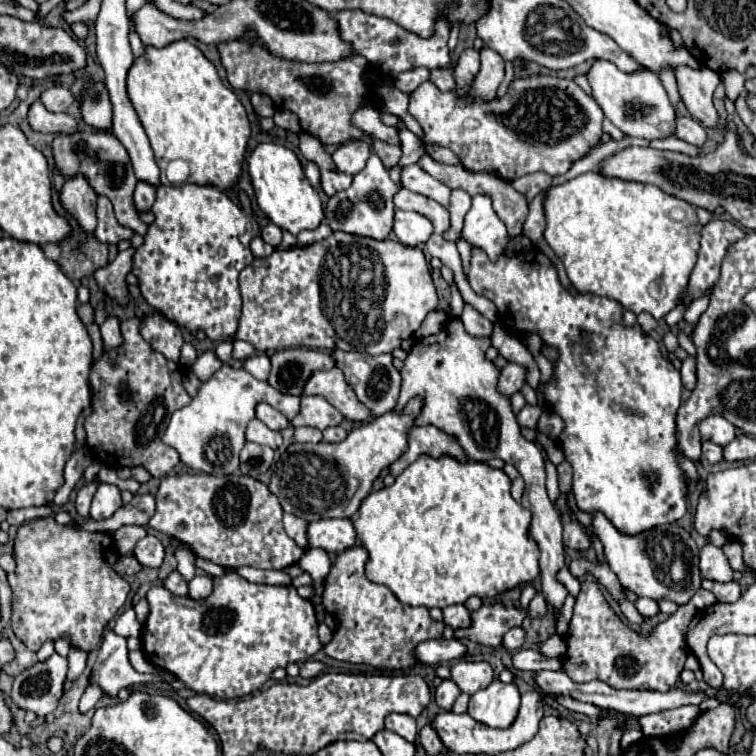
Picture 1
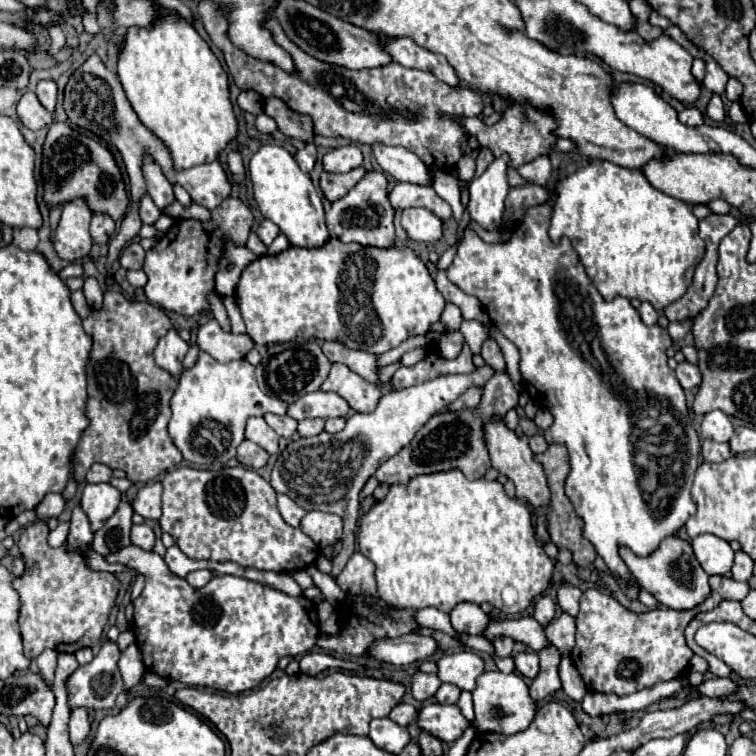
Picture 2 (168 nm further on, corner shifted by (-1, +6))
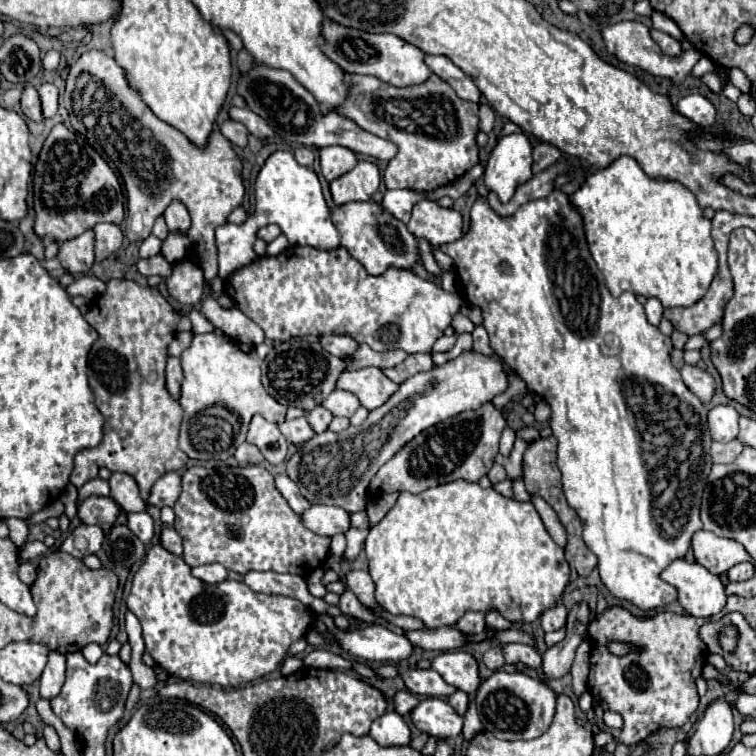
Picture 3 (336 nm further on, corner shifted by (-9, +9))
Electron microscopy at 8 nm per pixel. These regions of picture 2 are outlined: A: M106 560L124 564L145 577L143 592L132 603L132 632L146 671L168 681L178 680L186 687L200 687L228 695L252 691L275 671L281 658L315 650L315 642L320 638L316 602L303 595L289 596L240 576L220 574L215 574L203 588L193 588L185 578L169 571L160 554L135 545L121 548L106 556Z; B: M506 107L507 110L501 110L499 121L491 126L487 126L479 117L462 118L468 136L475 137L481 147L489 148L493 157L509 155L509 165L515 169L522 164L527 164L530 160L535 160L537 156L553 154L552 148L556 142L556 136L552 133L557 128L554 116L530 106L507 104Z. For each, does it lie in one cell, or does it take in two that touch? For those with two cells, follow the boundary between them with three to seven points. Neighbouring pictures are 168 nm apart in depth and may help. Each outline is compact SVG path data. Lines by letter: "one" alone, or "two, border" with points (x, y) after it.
A: one
B: one

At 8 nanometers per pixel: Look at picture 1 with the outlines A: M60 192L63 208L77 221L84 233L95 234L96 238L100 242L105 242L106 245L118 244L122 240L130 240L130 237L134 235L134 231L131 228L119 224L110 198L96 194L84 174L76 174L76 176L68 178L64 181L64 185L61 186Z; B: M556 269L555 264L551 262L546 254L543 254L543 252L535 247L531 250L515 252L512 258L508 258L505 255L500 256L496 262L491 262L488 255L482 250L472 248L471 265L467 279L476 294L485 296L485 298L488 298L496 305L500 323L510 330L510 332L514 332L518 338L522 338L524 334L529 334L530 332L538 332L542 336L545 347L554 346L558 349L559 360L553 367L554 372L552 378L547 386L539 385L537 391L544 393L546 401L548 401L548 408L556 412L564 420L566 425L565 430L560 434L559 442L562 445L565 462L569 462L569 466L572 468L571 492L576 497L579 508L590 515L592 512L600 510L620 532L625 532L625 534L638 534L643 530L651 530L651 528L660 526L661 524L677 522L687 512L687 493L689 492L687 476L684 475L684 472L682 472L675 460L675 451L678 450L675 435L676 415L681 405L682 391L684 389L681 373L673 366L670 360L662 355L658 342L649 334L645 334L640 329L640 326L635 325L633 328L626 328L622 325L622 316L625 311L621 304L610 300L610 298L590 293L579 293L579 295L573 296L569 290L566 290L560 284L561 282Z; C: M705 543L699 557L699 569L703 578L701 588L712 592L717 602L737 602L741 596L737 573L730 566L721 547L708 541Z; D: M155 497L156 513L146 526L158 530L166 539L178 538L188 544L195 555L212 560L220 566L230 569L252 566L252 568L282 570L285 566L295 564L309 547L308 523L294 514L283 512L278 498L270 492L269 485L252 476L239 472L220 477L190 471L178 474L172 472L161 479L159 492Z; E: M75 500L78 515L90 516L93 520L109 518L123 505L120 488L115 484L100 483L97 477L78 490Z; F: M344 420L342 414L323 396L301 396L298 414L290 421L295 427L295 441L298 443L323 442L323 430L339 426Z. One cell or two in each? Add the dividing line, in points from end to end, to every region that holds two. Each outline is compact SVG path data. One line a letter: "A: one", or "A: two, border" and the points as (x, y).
A: two, border (98, 194), (96, 198), (96, 225), (93, 232)
B: one
C: two, border (735, 578), (733, 577), (729, 581), (724, 582), (714, 579), (703, 579)
D: two, border (285, 513), (282, 516), (283, 530), (304, 550)
E: two, border (101, 483), (93, 493), (88, 510), (89, 515)
F: two, border (295, 427), (310, 426), (322, 431)

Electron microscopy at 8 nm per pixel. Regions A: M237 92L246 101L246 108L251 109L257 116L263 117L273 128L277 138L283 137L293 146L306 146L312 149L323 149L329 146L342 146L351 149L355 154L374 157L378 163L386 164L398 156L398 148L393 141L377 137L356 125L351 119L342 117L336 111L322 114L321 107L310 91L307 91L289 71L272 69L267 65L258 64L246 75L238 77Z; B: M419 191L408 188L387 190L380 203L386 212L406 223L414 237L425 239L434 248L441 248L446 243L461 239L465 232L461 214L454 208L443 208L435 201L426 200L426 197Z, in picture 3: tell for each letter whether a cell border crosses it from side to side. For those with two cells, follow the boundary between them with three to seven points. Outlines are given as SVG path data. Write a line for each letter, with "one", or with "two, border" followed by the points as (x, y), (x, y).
A: one
B: two, border (425, 200), (419, 200), (412, 207), (406, 223)

